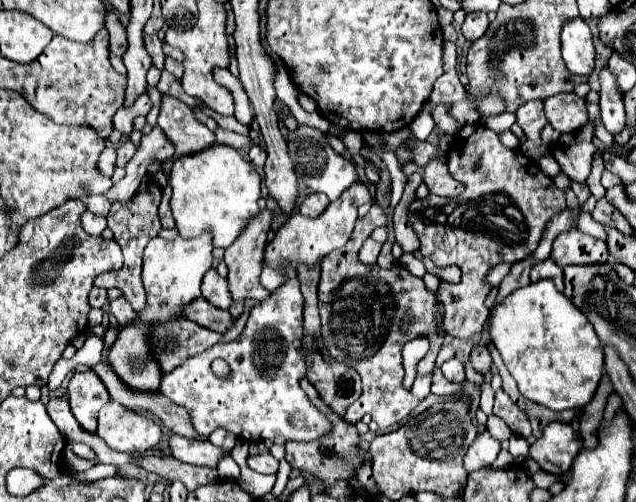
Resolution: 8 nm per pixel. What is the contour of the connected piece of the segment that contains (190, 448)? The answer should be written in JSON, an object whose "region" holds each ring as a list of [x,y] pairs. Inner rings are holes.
{"region":[[[180,435],[170,437],[170,451],[172,457],[176,457],[178,461],[192,465],[206,465],[206,467],[216,467],[220,457],[224,455],[224,451],[220,447],[214,447],[212,443],[198,443],[184,439]]]}

